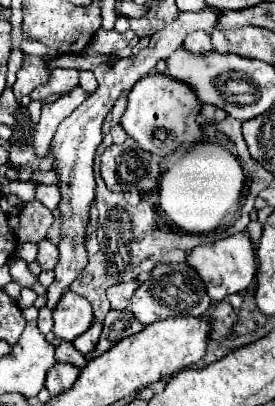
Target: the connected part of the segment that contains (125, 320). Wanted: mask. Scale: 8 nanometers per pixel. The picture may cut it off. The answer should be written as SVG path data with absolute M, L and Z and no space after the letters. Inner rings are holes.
M131 309L109 311L105 321L103 321L103 335L101 335L95 351L91 351L91 355L87 355L85 359L93 359L97 355L103 355L107 349L111 349L121 339L125 339L129 335L135 335L135 333L139 333L143 329L145 329L145 325L135 319Z

